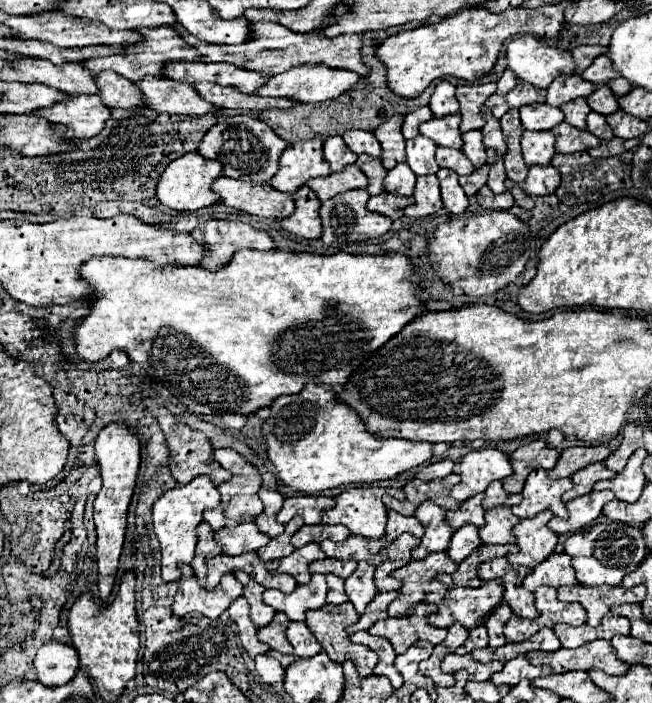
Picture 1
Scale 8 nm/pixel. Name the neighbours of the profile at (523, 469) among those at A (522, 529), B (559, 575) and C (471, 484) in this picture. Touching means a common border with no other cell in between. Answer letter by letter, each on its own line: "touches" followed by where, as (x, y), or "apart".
A: apart
B: apart
C: touches (511, 468)

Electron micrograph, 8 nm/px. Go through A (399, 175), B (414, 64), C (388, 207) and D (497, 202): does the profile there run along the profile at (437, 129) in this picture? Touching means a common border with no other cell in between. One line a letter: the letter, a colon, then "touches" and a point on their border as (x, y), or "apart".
A: apart
B: apart
C: apart
D: apart

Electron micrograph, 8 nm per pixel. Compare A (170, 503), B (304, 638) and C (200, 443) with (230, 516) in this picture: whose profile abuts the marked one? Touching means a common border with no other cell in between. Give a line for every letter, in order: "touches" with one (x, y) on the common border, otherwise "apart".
A: touches (213, 507)
B: apart
C: touches (222, 467)

